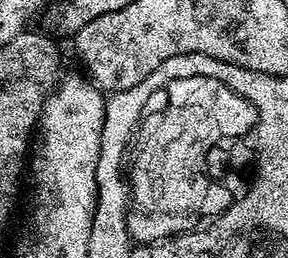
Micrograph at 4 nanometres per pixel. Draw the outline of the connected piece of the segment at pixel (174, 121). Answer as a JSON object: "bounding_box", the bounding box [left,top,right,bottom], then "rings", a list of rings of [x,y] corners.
{"bounding_box":[165,78,257,160],"rings":[[[213,78],[173,80],[167,85],[166,90],[168,92],[168,108],[165,123],[169,126],[169,130],[173,130],[179,136],[179,142],[175,146],[179,146],[183,150],[183,154],[181,154],[183,160],[202,160],[205,150],[210,144],[217,142],[222,137],[233,138],[237,134],[245,134],[247,127],[255,127],[257,123],[257,113],[252,104],[233,90],[229,90],[229,86],[225,86]]]}

